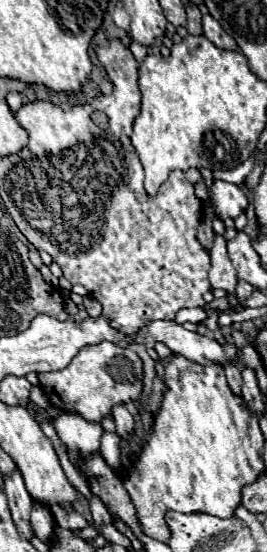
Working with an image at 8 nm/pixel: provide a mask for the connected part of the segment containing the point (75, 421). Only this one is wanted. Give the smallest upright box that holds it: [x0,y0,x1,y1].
[53,413,105,455]

